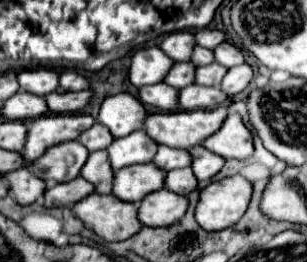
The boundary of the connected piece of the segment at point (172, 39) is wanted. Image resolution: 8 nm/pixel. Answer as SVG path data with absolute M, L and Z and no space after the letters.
M183 30L183 32L173 32L163 38L159 48L173 60L173 62L187 62L191 58L191 50L195 46L193 34Z

